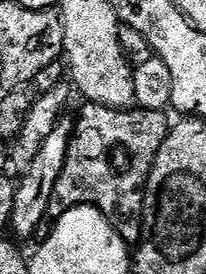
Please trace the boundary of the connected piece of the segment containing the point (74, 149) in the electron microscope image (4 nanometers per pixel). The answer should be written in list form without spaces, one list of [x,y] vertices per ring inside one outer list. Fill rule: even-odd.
[[[91,103],[81,106],[80,118],[75,118],[65,166],[54,187],[47,216],[55,219],[76,205],[95,205],[113,223],[119,222],[120,213],[135,218],[144,211],[142,190],[154,159],[168,137],[168,113],[139,107],[111,109]]]

